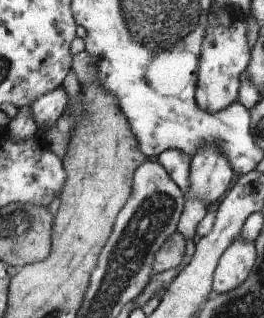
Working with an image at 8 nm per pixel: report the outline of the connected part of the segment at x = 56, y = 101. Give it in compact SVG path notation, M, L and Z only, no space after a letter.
M62 86L47 93L47 95L43 95L41 99L37 99L37 102L33 103L31 111L33 111L33 117L35 117L39 129L45 131L51 126L55 126L57 119L66 113L68 104L69 95L67 95L65 87Z

